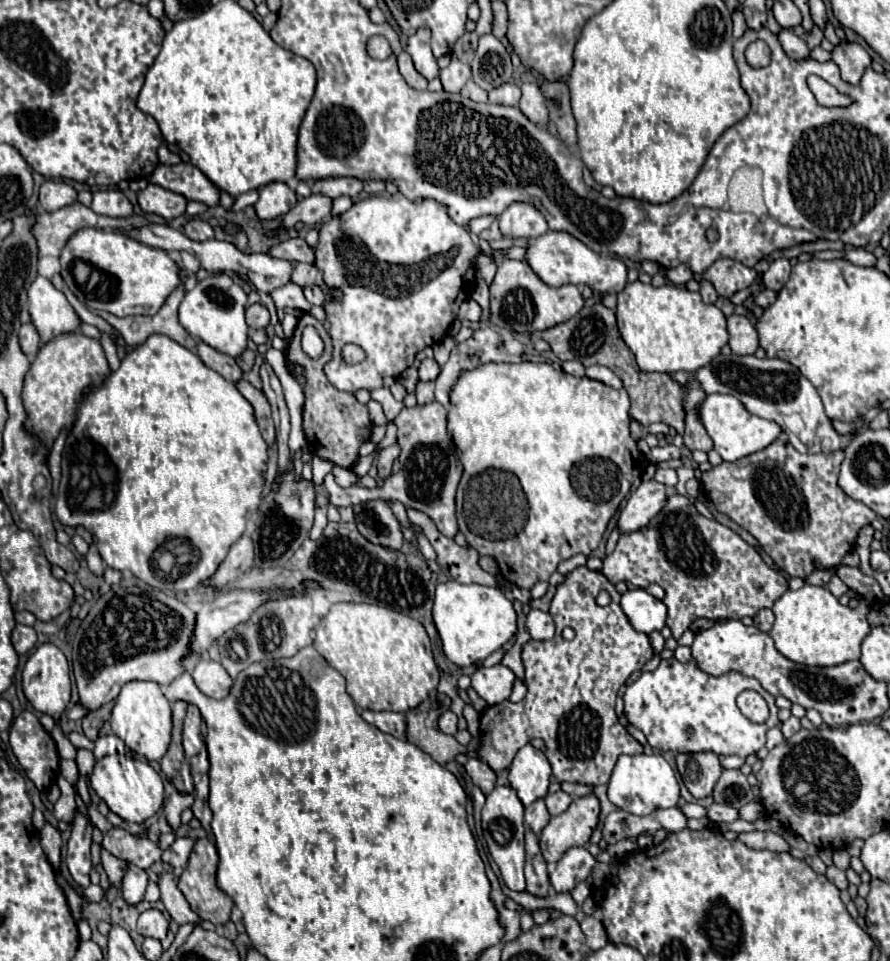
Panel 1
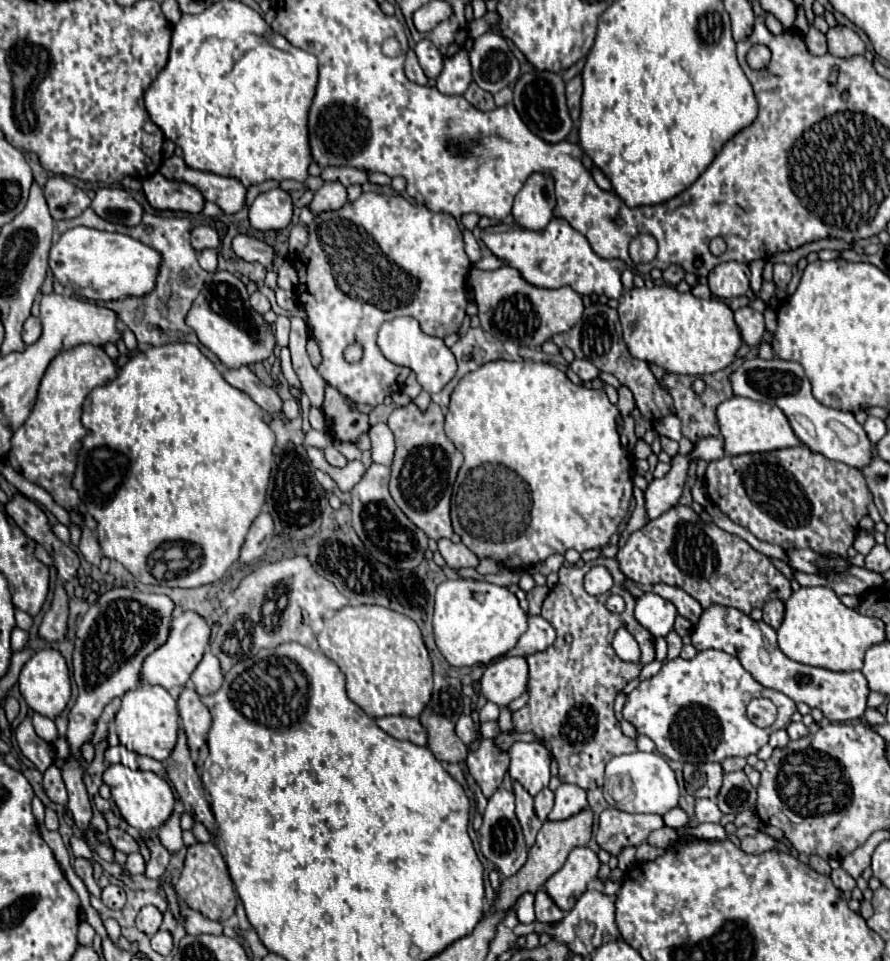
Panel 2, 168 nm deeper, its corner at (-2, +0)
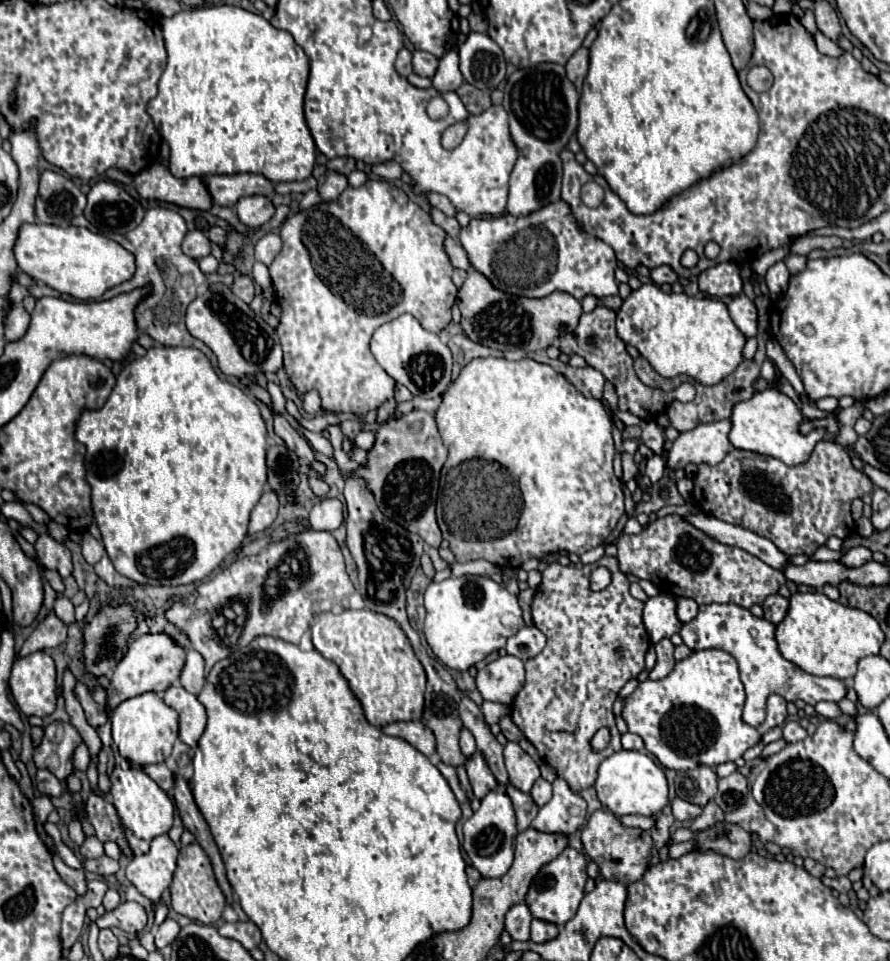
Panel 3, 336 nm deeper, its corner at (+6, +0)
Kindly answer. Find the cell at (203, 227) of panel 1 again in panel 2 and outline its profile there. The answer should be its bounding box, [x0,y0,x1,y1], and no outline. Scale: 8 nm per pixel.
[191,227,219,251]

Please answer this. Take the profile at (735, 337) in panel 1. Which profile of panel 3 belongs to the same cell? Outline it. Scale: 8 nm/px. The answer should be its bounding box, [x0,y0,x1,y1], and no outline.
[727,293,757,337]

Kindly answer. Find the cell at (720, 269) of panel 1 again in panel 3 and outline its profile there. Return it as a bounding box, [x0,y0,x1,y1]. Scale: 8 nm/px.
[699,263,741,297]

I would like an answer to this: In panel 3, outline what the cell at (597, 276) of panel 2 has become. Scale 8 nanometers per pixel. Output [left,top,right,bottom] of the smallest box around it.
[459,201,619,301]

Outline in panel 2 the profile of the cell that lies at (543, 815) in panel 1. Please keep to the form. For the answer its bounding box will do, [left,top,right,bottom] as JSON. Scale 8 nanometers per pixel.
[535,787,553,821]

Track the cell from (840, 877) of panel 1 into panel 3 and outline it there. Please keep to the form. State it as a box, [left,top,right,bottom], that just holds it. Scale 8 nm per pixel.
[823,875,851,893]

